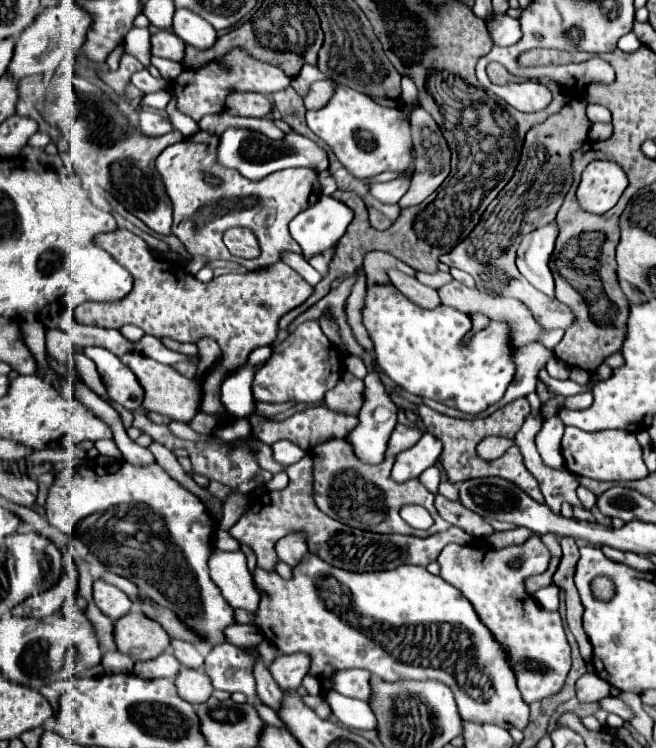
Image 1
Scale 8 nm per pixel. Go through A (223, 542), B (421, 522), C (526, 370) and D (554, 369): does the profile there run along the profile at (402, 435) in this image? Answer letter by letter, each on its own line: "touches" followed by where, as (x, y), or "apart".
A: apart
B: touches (419, 505)
C: apart
D: apart

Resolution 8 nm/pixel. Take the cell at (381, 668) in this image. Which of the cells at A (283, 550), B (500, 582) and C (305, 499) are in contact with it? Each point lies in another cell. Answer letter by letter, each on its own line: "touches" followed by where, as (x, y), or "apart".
A: touches (302, 561)
B: touches (491, 635)
C: touches (362, 572)

